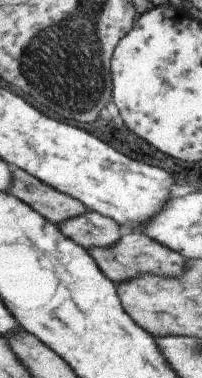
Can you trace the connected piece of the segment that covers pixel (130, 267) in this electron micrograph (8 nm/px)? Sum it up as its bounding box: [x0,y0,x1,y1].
[86,230,186,286]

